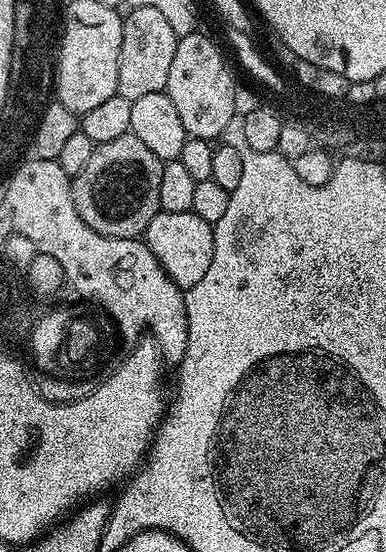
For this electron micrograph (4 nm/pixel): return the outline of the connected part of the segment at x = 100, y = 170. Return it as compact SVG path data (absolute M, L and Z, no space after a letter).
M124 133L119 139L111 139L111 143L98 145L87 167L72 178L75 211L99 235L140 238L147 223L161 212L159 179L162 175L162 161L134 133Z

